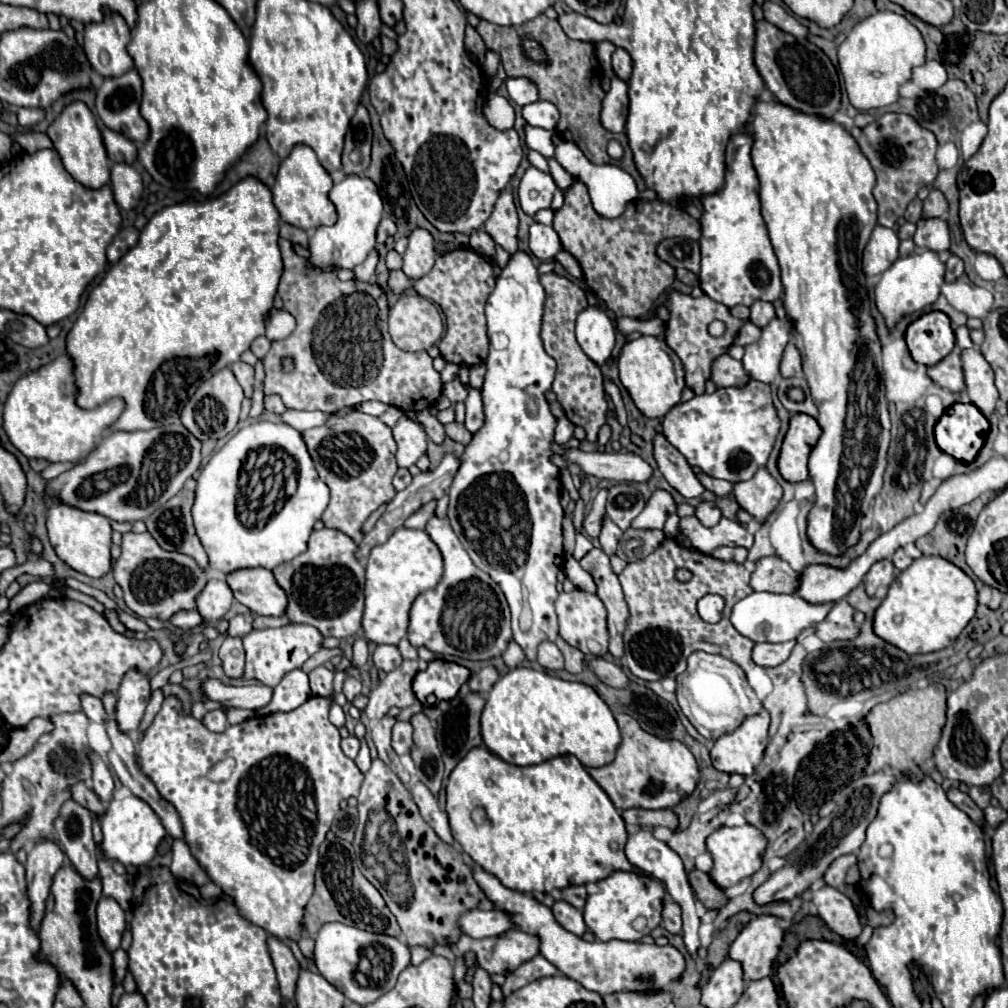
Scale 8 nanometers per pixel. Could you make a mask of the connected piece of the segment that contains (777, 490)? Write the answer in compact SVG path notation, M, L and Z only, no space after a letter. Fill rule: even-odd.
M760 468L756 478L748 482L740 482L734 486L734 496L750 516L754 516L760 524L778 508L782 498L782 486L768 474L768 470Z

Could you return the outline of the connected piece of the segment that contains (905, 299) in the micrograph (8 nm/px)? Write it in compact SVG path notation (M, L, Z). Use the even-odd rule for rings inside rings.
M926 250L924 254L910 254L910 256L898 258L880 276L880 282L874 288L874 302L878 312L884 316L886 328L894 330L894 326L904 316L912 312L924 312L928 306L932 306L940 296L942 284L944 284L944 264L940 262L936 252Z

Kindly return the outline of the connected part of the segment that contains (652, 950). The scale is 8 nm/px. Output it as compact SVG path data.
M468 862L474 870L476 882L484 886L484 892L488 898L496 904L496 910L504 910L512 914L512 922L516 922L516 928L524 930L526 934L532 934L540 940L540 954L550 960L564 976L580 982L584 988L594 990L598 994L612 994L622 990L636 990L636 992L648 992L648 990L660 990L668 988L672 980L680 978L686 962L684 956L674 946L656 946L656 944L638 944L638 942L622 942L622 940L610 940L610 942L586 942L572 932L564 930L552 916L552 910L544 904L538 904L532 896L522 892L512 892L506 886L500 884L500 880L488 872L484 872L478 864Z

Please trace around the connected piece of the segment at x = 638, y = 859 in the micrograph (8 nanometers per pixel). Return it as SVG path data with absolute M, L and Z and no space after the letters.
M636 826L636 828L630 830L630 838L628 838L628 844L626 844L626 858L630 860L632 866L648 872L654 878L660 878L668 886L668 894L682 906L682 922L684 922L682 936L684 936L686 950L688 950L692 960L698 960L698 948L700 948L698 926L700 926L700 916L696 912L696 904L694 904L692 888L690 888L690 882L688 882L688 874L684 870L684 864L682 864L680 856L666 842L654 838L652 830L654 828L650 828L650 826Z

